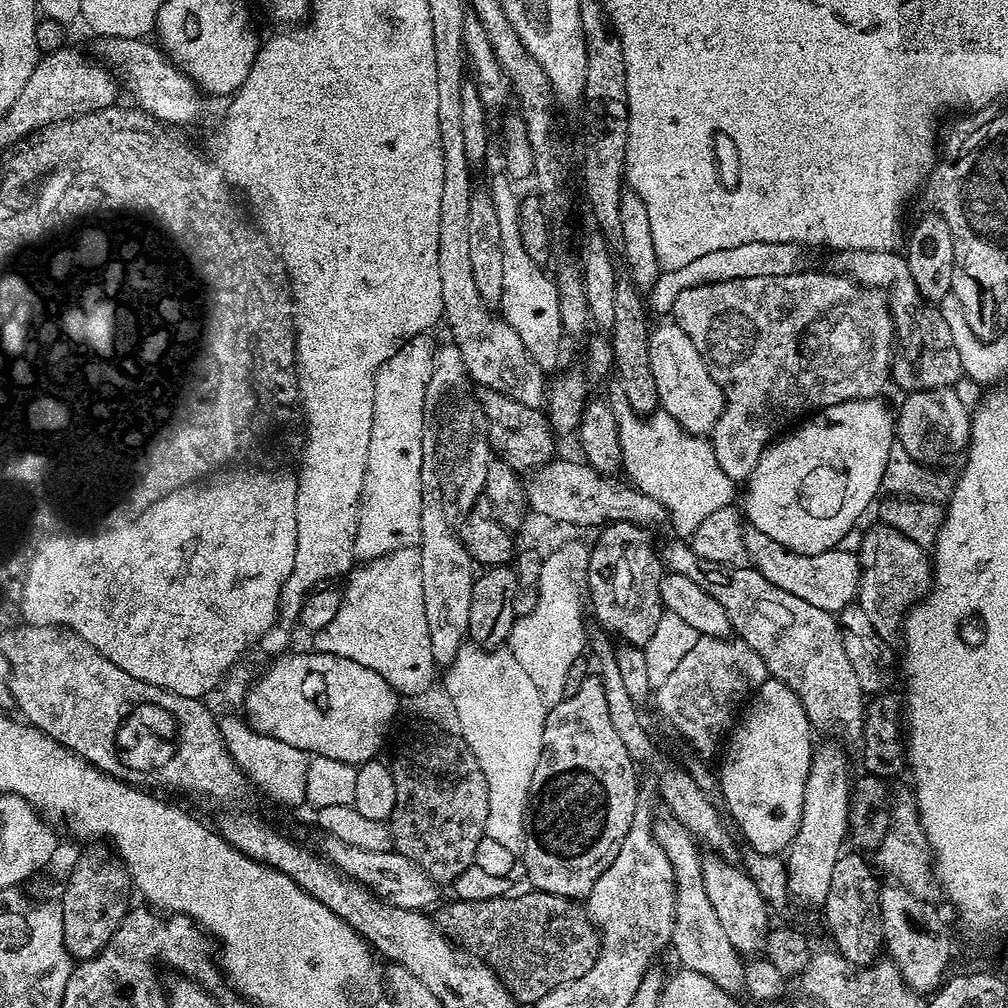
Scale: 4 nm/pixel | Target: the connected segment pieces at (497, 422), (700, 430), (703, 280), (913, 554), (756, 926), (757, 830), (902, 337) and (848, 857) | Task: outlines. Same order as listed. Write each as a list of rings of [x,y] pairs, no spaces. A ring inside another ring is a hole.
[[[481,387],[478,392],[480,405],[484,407],[484,424],[488,427],[488,442],[501,460],[520,474],[528,474],[553,459],[557,437],[549,424],[549,418],[541,409],[531,408],[514,398]]]
[[[674,322],[660,324],[649,331],[650,369],[653,370],[654,381],[657,382],[659,407],[669,412],[686,431],[693,436],[704,436],[711,433],[714,422],[724,409],[724,395],[708,373],[703,358],[694,350],[694,342],[690,342],[690,334],[682,330]]]
[[[750,242],[740,246],[726,247],[725,250],[714,250],[713,253],[702,254],[694,258],[689,265],[680,266],[676,270],[662,270],[652,287],[648,290],[648,306],[660,314],[671,313],[674,298],[678,298],[683,290],[694,286],[713,284],[720,281],[732,281],[738,278],[782,277],[789,276],[801,269],[802,248],[799,244],[782,242]]]
[[[876,522],[876,525],[860,540],[858,547],[860,561],[860,590],[858,603],[866,610],[874,630],[883,640],[889,642],[897,639],[904,617],[932,587],[932,566],[925,549],[918,542],[906,538],[889,524]]]
[[[724,858],[712,859],[716,860],[705,859],[702,866],[702,882],[706,882],[706,895],[709,896],[710,903],[714,905],[721,925],[726,930],[726,938],[730,938],[730,946],[734,946],[737,952],[745,957],[755,957],[763,953],[764,943],[768,941],[770,905],[762,898],[755,880],[743,867],[731,868]]]
[[[769,678],[756,688],[743,705],[731,732],[727,737],[728,749],[724,752],[724,769],[718,772],[718,792],[724,795],[724,804],[733,822],[740,827],[741,834],[748,839],[747,847],[751,851],[767,856],[783,853],[796,836],[802,818],[802,794],[806,790],[806,778],[810,774],[814,751],[813,726],[798,694],[794,694],[794,690],[782,681]]]
[[[840,250],[835,256],[837,273],[850,277],[863,287],[886,290],[894,329],[891,383],[896,383],[904,394],[959,385],[964,367],[962,358],[958,358],[958,346],[954,346],[954,334],[950,334],[948,316],[940,313],[935,303],[924,300],[914,284],[905,257],[896,250]]]
[[[845,851],[834,862],[834,874],[830,874],[830,890],[822,906],[824,920],[832,931],[835,951],[848,959],[849,964],[875,964],[884,948],[884,930],[880,925],[881,881],[876,881],[877,873],[873,865],[863,860],[859,851]]]

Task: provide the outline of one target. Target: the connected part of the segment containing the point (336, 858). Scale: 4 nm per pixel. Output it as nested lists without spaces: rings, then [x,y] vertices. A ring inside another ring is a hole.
[[[329,834],[323,838],[325,840],[321,842],[319,851],[324,859],[345,876],[366,886],[379,900],[384,900],[388,904],[405,908],[411,912],[422,913],[435,909],[441,903],[439,892],[441,889],[438,887],[437,881],[431,880],[418,865],[410,862],[410,858],[406,858],[401,852],[360,849],[356,845],[350,845]]]

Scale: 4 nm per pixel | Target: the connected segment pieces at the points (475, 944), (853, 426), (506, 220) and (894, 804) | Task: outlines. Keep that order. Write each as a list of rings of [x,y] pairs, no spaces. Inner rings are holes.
[[[527,891],[522,896],[509,894],[484,901],[456,898],[452,900],[453,904],[445,903],[434,916],[437,928],[469,957],[487,966],[520,1006],[530,1006],[538,1002],[538,998],[546,998],[550,990],[558,990],[558,986],[566,986],[566,982],[582,978],[582,974],[586,974],[586,970],[594,966],[601,945],[600,932],[583,903],[549,892]]]
[[[880,398],[847,400],[846,402],[838,402],[834,406],[826,406],[811,413],[803,422],[797,423],[791,430],[785,431],[783,435],[773,440],[762,454],[762,458],[758,458],[758,466],[754,466],[754,470],[746,481],[748,493],[744,496],[742,512],[747,523],[751,527],[762,530],[762,534],[768,535],[769,538],[774,538],[774,542],[782,542],[782,546],[786,546],[798,554],[822,554],[843,545],[840,543],[847,538],[848,531],[863,518],[864,511],[872,504],[872,499],[878,494],[881,495],[882,492],[886,458],[890,458],[890,446],[894,442],[894,412],[893,409],[888,409],[882,401],[883,399]]]
[[[499,174],[492,180],[490,191],[494,202],[494,214],[498,214],[498,226],[502,230],[502,298],[498,305],[499,315],[522,338],[522,346],[530,354],[530,358],[542,369],[551,370],[560,360],[560,336],[565,335],[562,318],[558,314],[558,290],[556,281],[551,275],[544,273],[545,269],[526,254],[522,246],[522,234],[518,234],[518,214],[520,213],[521,197],[516,196],[513,181],[507,175]]]
[[[907,783],[905,784],[898,785],[896,793],[894,791],[891,793],[889,826],[881,845],[874,851],[874,857],[876,857],[874,864],[881,873],[884,871],[888,878],[906,890],[910,890],[910,894],[922,900],[931,901],[932,891],[935,893],[938,888],[937,881],[934,879],[932,848],[928,845],[924,828],[920,824],[920,811],[916,805],[913,789]]]

